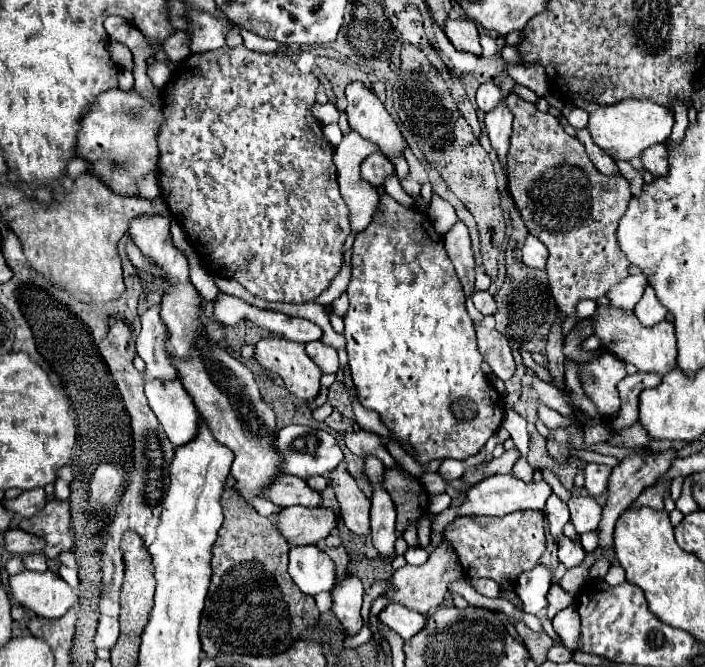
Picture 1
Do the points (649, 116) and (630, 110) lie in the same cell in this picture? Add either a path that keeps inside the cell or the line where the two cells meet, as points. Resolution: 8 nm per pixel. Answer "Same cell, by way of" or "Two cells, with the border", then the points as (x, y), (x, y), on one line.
Same cell, by way of (640, 117)

